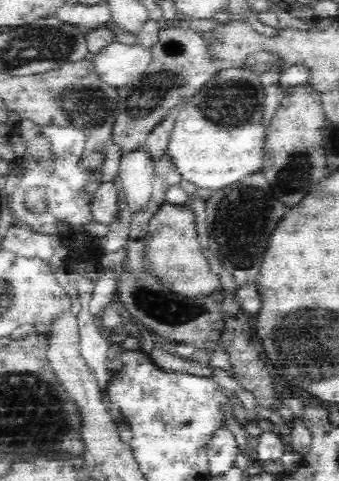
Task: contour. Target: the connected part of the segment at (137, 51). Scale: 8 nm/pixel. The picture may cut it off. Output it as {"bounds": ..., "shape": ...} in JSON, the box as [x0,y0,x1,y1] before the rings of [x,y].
{"bounds":[93,43,152,88],"shape":[[[108,43],[93,58],[95,72],[114,88],[125,87],[146,72],[152,63],[151,49],[124,43]]]}

